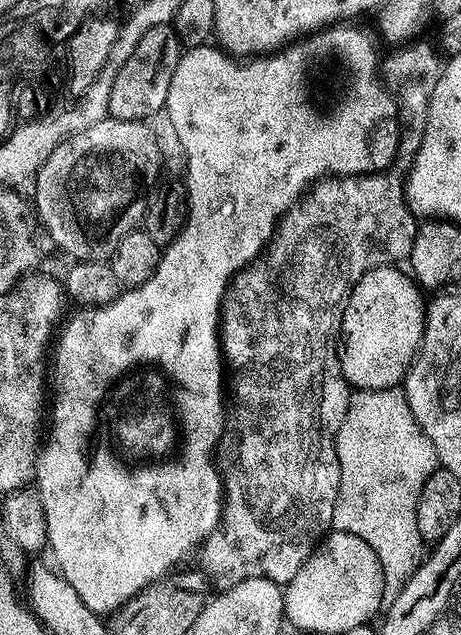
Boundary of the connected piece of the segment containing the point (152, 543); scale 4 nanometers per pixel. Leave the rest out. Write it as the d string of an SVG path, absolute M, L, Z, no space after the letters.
M348 21L324 25L271 53L260 53L255 57L233 57L216 45L190 47L181 54L178 69L174 69L174 77L170 81L166 116L168 115L168 123L184 150L184 227L176 234L174 242L163 248L156 272L152 274L150 281L121 290L119 297L108 303L81 306L76 309L80 311L74 312L68 320L63 320L55 336L54 346L50 351L52 428L49 431L47 428L46 438L36 457L34 490L40 496L40 505L44 510L45 533L48 535L46 547L49 552L52 550L52 555L56 558L55 566L70 581L70 585L74 585L74 593L78 593L78 597L82 597L82 601L86 601L86 605L98 616L108 617L108 614L111 616L120 611L144 587L173 574L183 564L180 562L221 526L226 492L221 468L218 463L216 467L212 454L224 435L226 359L222 354L222 304L232 280L272 242L278 231L278 224L309 190L308 183L315 184L329 177L380 173L393 166L402 130L396 96L382 78L382 59L380 63L371 33L351 26L354 25Z

